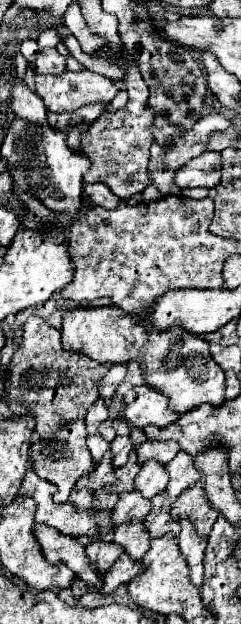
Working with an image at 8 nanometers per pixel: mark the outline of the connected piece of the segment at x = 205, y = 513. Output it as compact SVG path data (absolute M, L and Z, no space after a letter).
M196 483L194 487L186 489L178 501L172 505L172 517L174 519L190 519L198 537L206 539L212 531L212 525L216 521L216 513L210 507L210 503L204 499L204 491L202 485Z

